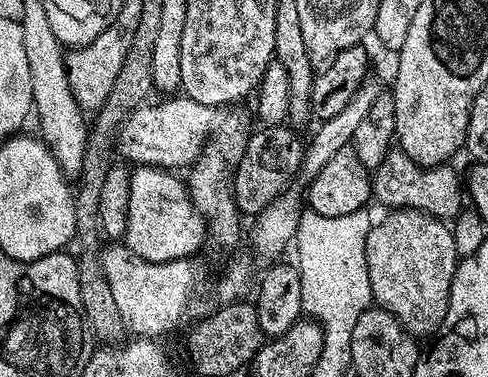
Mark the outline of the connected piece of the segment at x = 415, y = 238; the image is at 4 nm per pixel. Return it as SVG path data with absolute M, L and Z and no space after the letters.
M391 210L371 226L366 260L374 303L397 317L411 335L433 336L448 313L452 277L460 262L451 228L423 211Z

